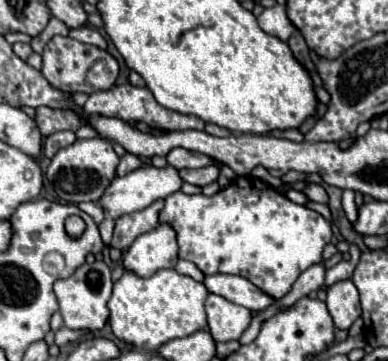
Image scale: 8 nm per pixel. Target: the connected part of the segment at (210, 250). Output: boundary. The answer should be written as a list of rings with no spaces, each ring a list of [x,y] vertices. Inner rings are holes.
[[[239,176],[229,188],[205,196],[205,194],[183,194],[175,192],[165,200],[159,222],[167,222],[177,232],[179,258],[193,262],[203,274],[237,274],[259,286],[273,300],[281,300],[295,284],[301,272],[313,264],[323,262],[321,254],[325,244],[331,240],[331,222],[321,214],[307,210],[301,204],[291,202],[287,196],[279,194],[275,188],[269,188],[265,182],[253,176]]]

